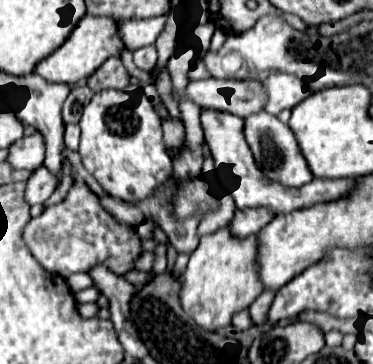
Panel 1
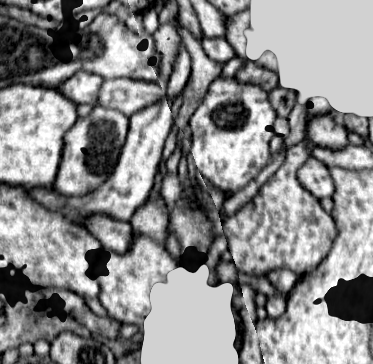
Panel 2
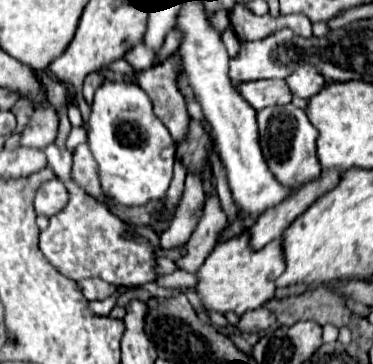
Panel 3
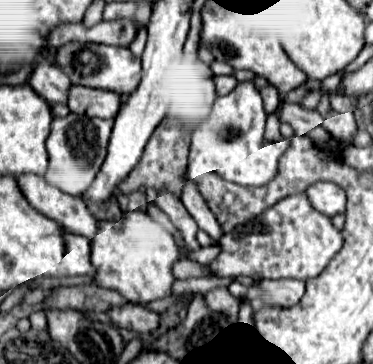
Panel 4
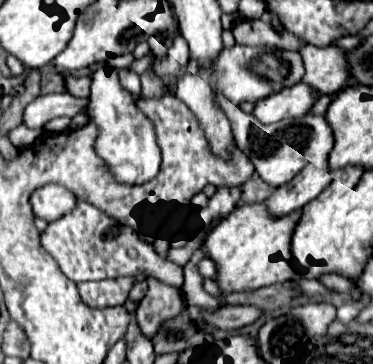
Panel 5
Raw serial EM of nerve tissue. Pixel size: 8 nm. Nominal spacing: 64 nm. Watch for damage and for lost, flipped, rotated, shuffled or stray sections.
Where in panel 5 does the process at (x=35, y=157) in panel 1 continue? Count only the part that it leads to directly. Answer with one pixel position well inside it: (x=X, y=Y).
(x=47, y=106)

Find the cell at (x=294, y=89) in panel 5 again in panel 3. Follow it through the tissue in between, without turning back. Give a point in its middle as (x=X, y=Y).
(x=266, y=93)

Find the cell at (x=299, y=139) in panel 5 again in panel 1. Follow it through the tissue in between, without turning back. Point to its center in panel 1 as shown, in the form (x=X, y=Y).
(x=277, y=158)

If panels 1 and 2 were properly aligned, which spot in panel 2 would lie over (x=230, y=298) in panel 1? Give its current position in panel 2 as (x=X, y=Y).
(x=135, y=312)

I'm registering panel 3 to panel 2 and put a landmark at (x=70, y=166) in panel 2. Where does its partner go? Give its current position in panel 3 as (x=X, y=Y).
(x=305, y=156)

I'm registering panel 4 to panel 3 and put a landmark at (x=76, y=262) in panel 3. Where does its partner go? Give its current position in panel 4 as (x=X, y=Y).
(x=310, y=259)

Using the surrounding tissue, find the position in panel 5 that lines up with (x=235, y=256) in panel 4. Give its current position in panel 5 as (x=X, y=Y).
(x=139, y=258)

